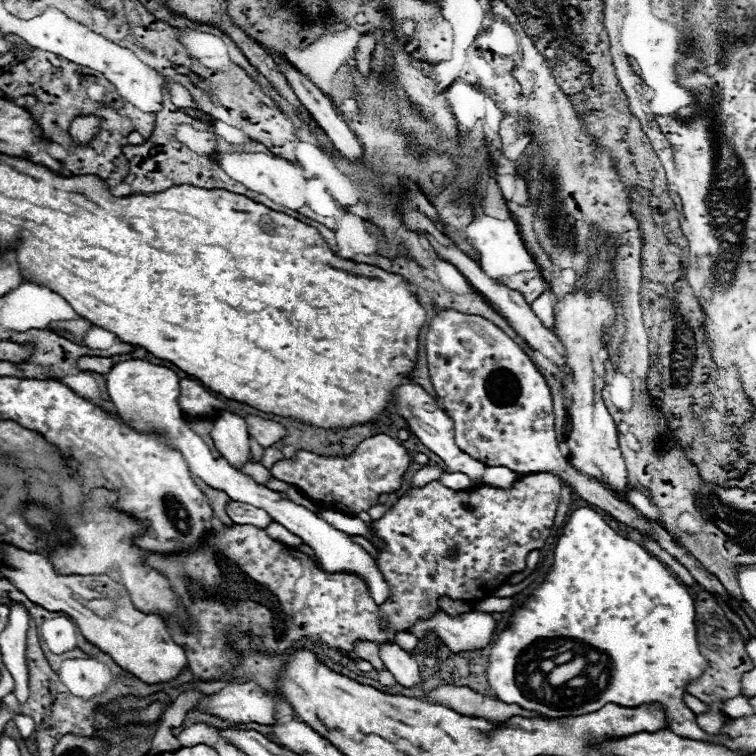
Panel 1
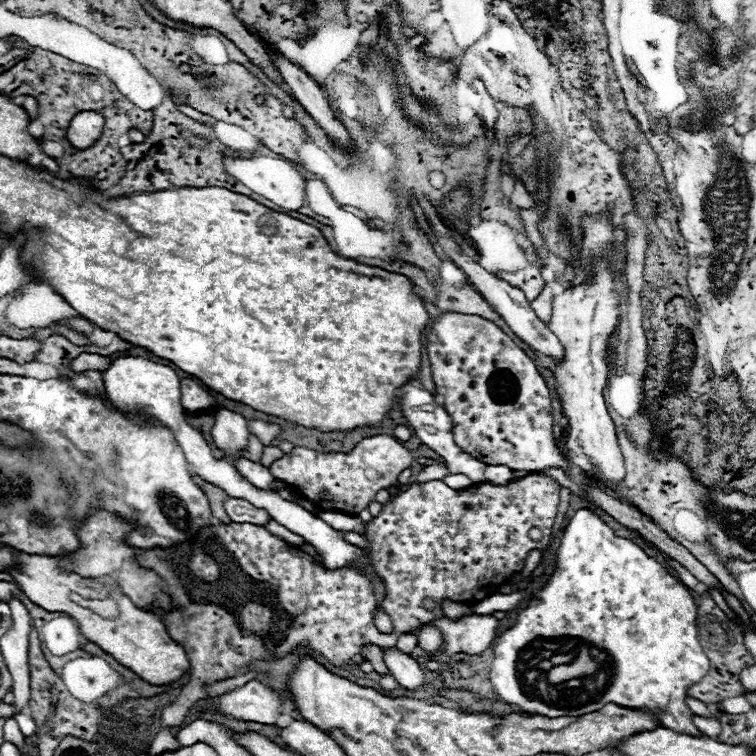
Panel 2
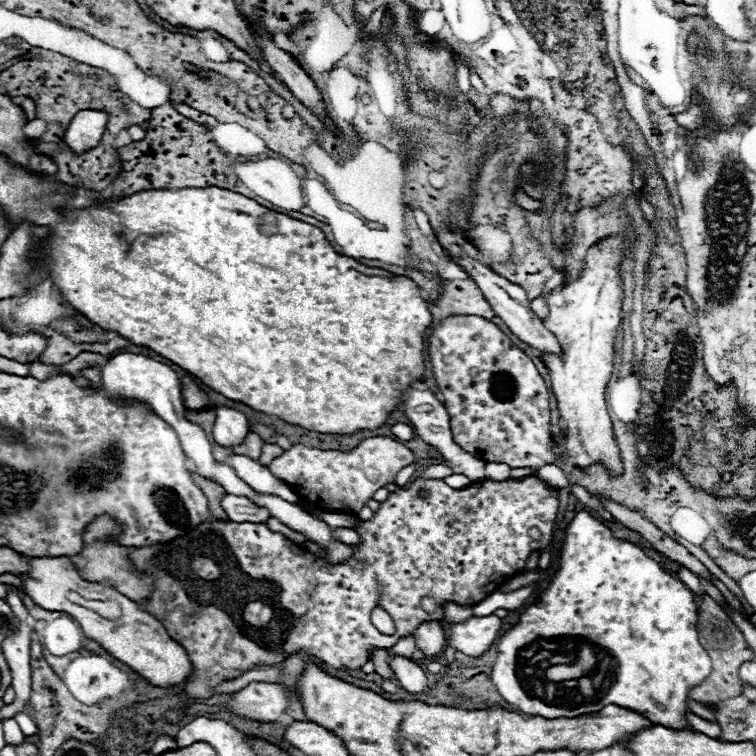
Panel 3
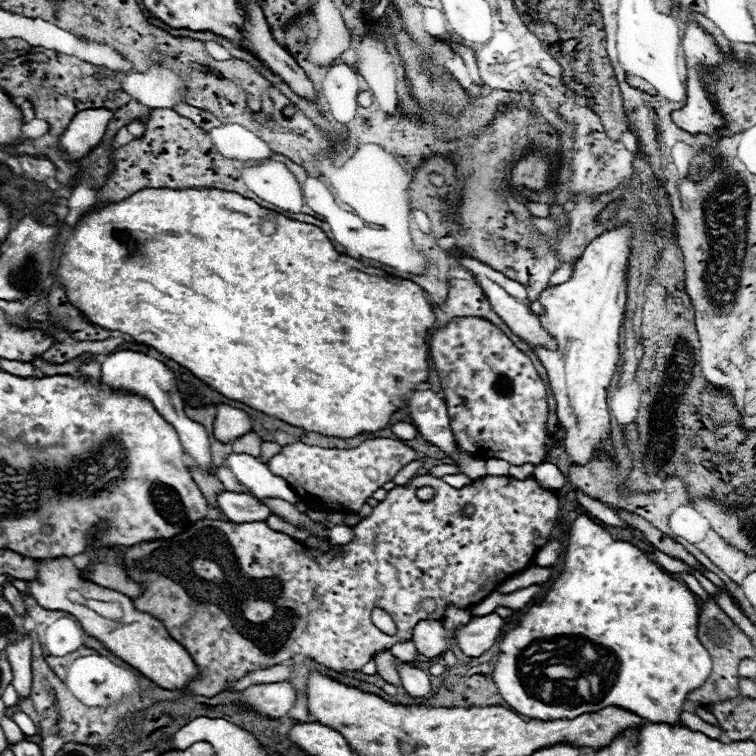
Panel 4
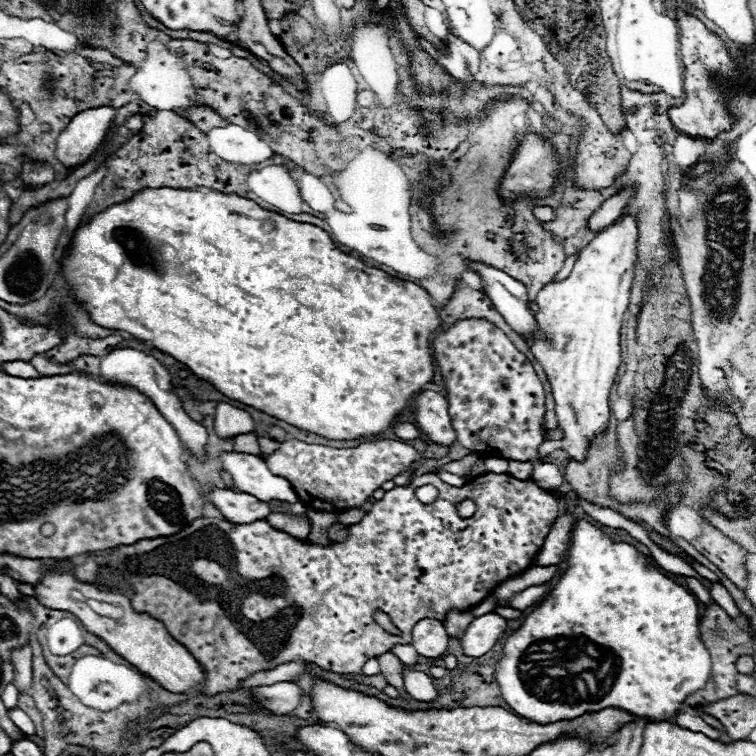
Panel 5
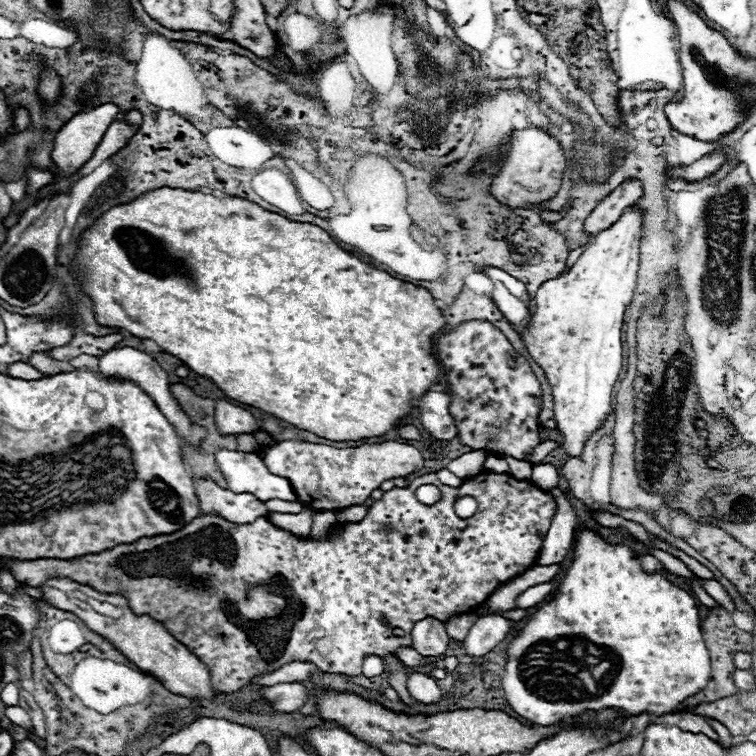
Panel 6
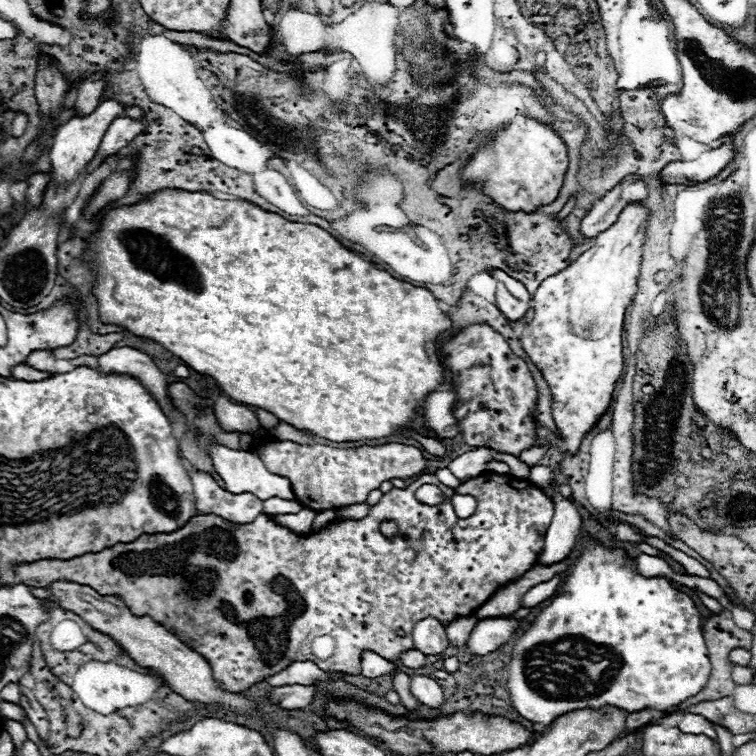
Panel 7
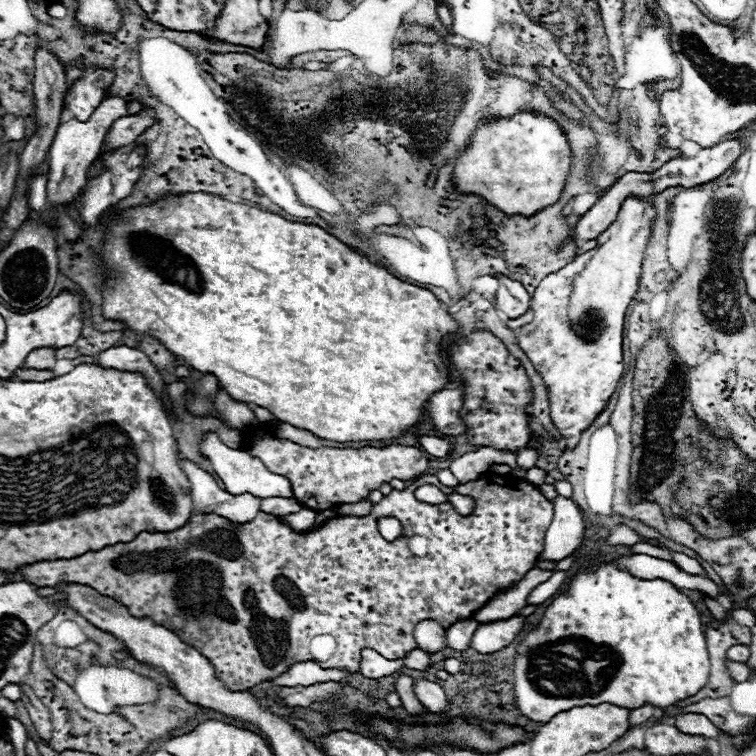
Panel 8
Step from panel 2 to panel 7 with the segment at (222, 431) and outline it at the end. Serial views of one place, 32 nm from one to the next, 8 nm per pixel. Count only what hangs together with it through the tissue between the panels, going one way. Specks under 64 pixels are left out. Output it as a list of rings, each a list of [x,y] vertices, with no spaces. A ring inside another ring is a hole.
[[[220,396],[214,400],[214,412],[220,428],[224,432],[240,432],[240,434],[252,434],[258,430],[258,418],[252,410],[248,410],[242,404],[232,404],[226,396]]]

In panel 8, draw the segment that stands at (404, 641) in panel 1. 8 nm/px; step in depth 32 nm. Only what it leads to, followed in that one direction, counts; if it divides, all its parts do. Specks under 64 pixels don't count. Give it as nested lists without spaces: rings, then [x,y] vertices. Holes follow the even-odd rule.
[[[416,648],[404,656],[404,664],[406,668],[412,668],[412,670],[426,670],[430,666],[430,654]]]

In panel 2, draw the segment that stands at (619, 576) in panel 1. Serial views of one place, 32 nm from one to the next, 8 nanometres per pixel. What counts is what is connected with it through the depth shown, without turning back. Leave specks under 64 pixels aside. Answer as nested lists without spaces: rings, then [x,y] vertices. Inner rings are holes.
[[[580,508],[570,518],[556,550],[554,572],[528,600],[528,606],[518,612],[516,624],[496,638],[492,650],[494,660],[488,678],[494,692],[502,702],[516,704],[524,712],[558,718],[590,714],[608,702],[628,708],[648,706],[648,710],[656,710],[660,714],[666,728],[678,734],[704,736],[694,726],[694,714],[684,702],[688,686],[692,686],[692,682],[700,682],[700,678],[710,670],[710,662],[698,642],[696,604],[692,594],[666,570],[662,562],[648,556],[632,540],[616,536],[614,530],[608,528],[590,508]],[[580,648],[588,648],[588,660],[594,664],[588,676],[572,678],[564,684],[544,682],[546,672],[538,668],[542,660],[568,664],[580,654]]]

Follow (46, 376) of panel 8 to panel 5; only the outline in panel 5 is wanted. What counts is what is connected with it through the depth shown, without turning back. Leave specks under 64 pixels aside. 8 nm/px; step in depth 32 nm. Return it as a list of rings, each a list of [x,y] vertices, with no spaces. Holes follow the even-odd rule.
[[[4,362],[2,364],[6,374],[12,374],[12,376],[18,376],[18,378],[38,378],[40,374],[34,370],[34,366],[30,362]]]

